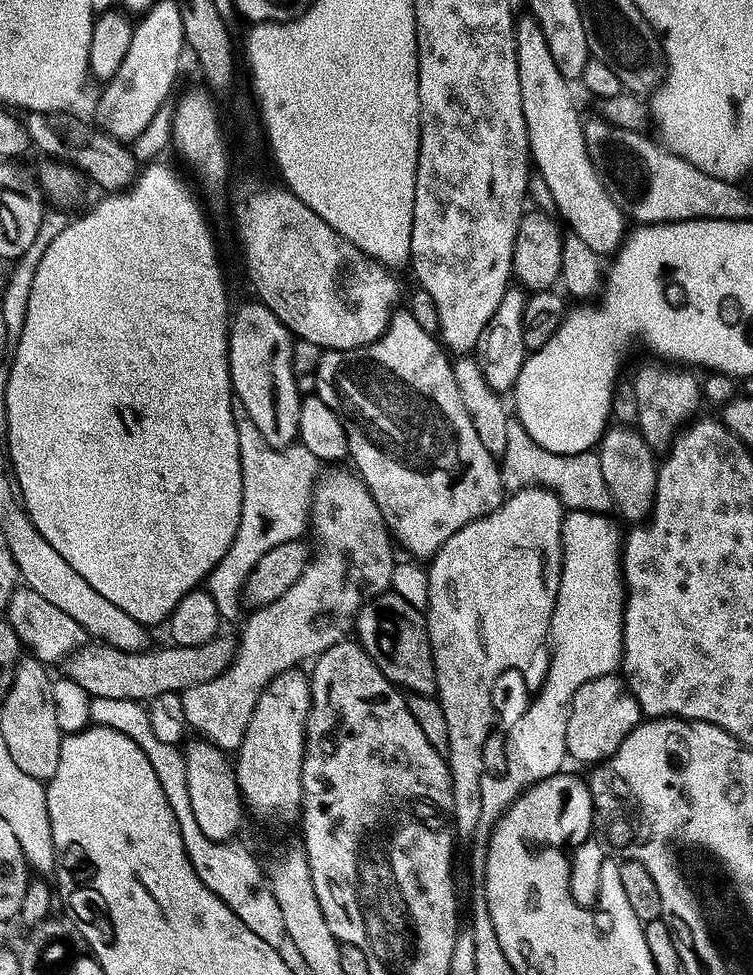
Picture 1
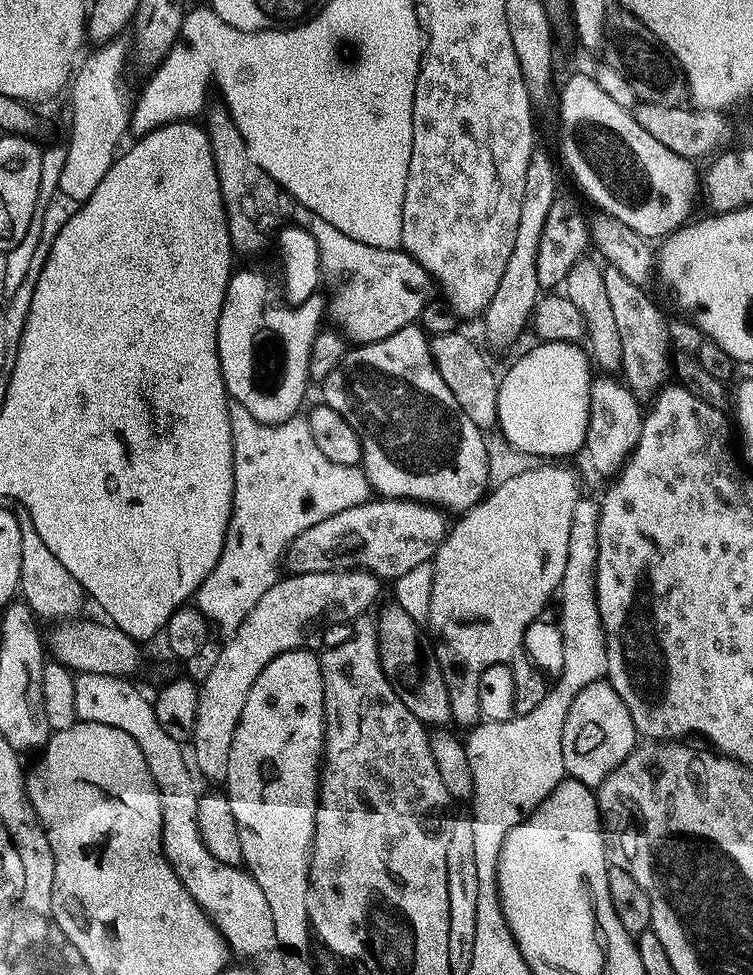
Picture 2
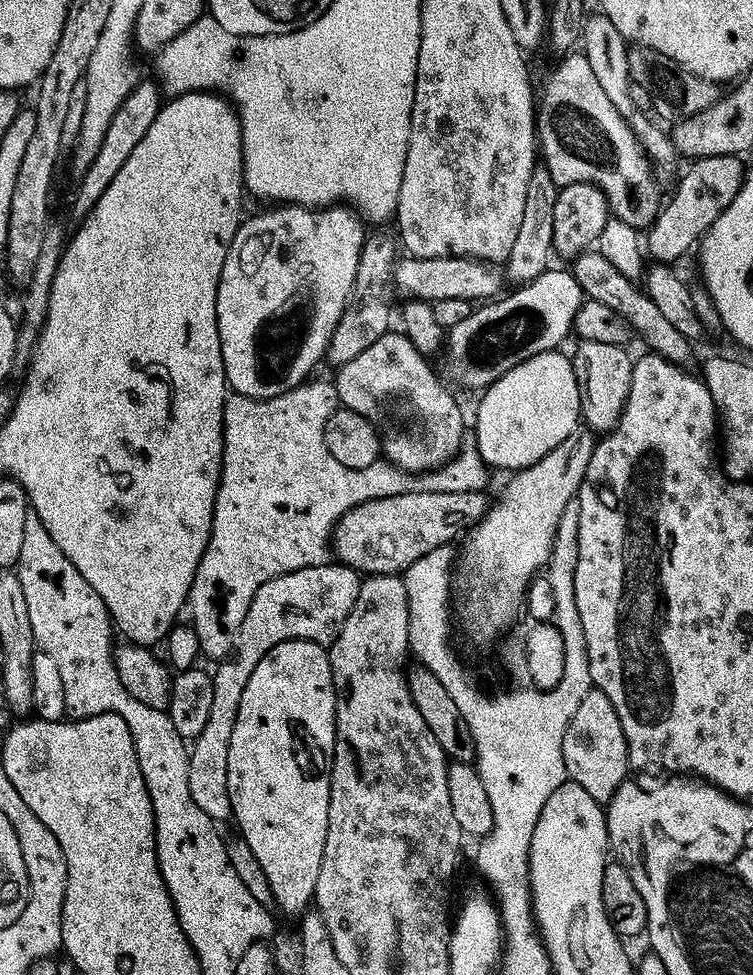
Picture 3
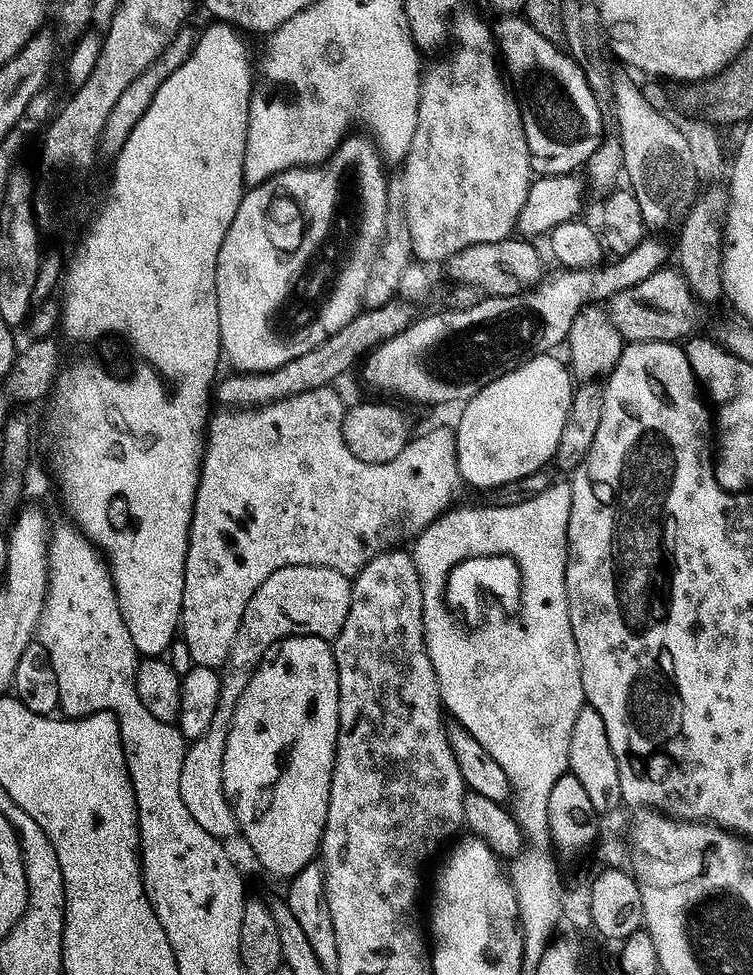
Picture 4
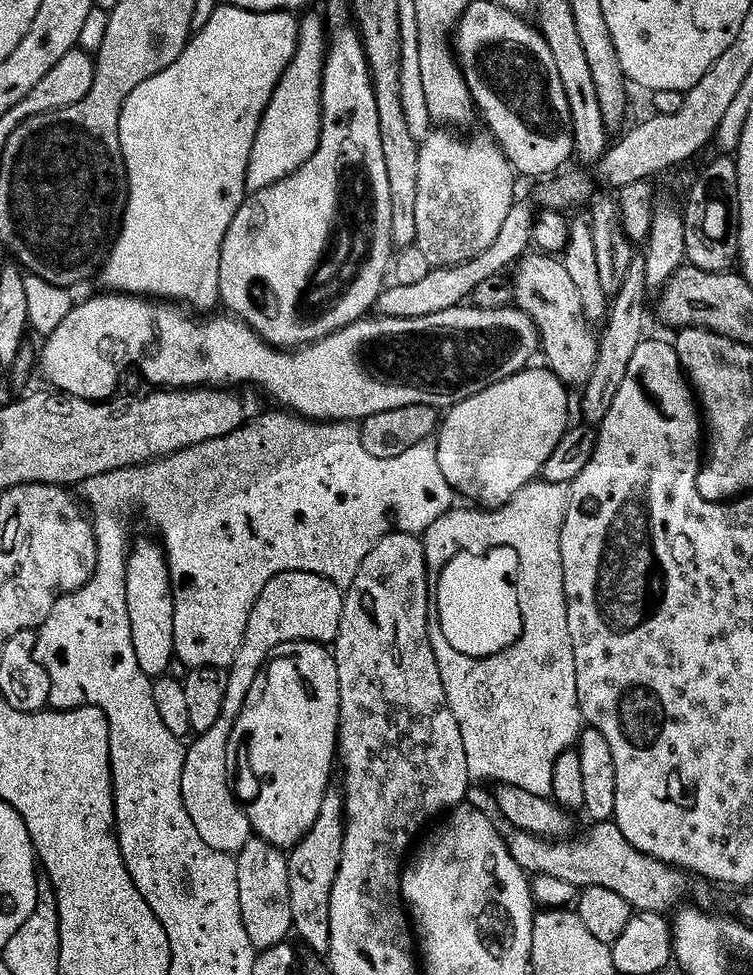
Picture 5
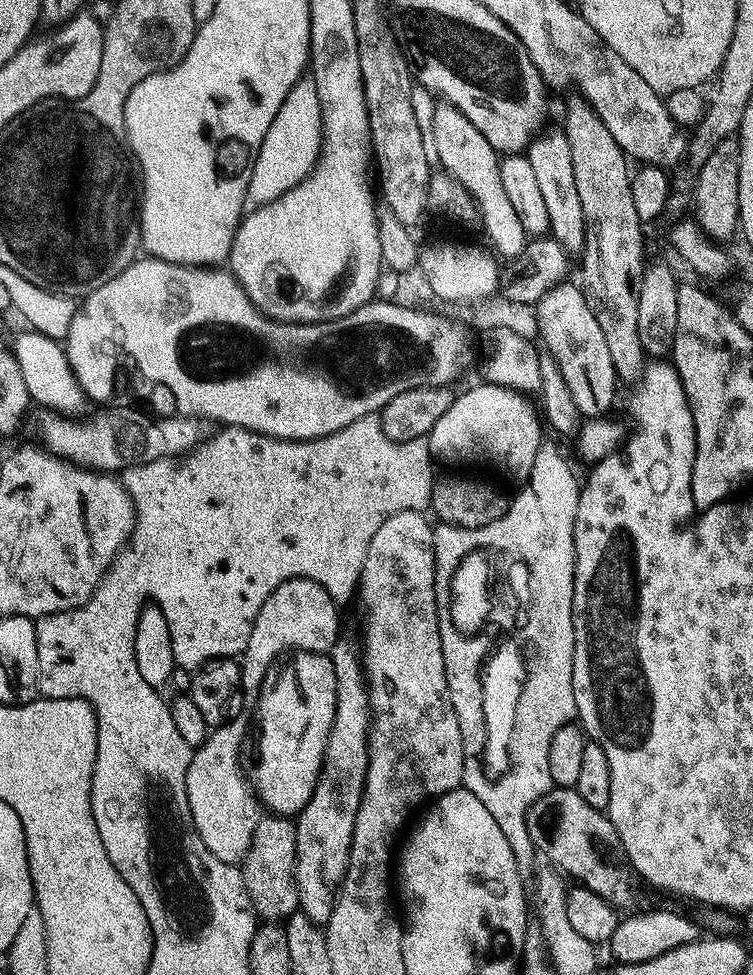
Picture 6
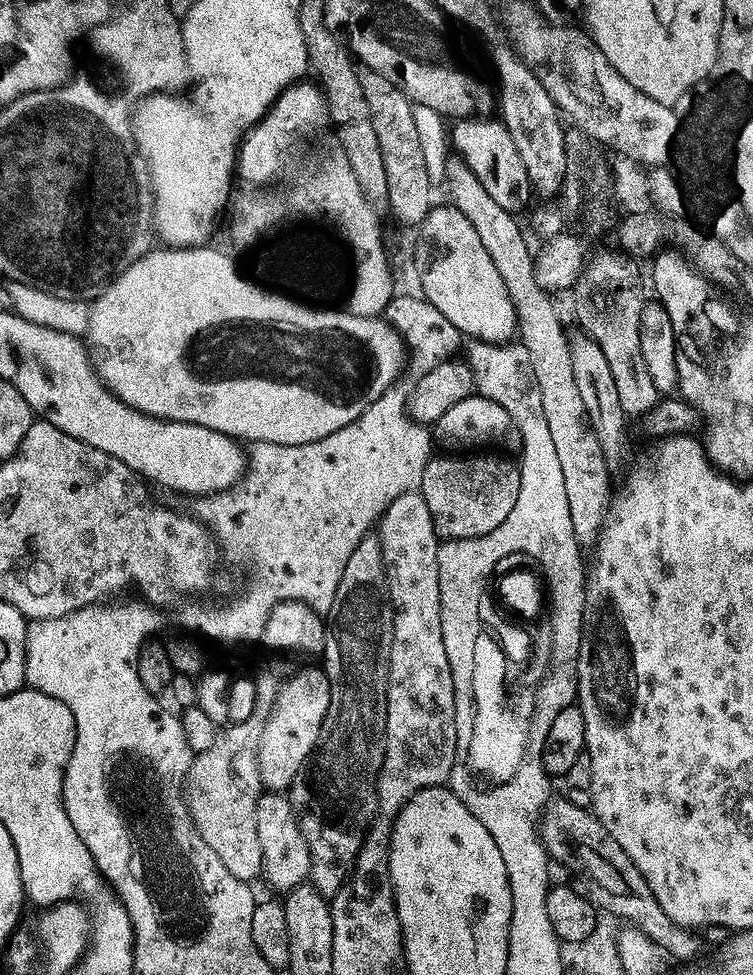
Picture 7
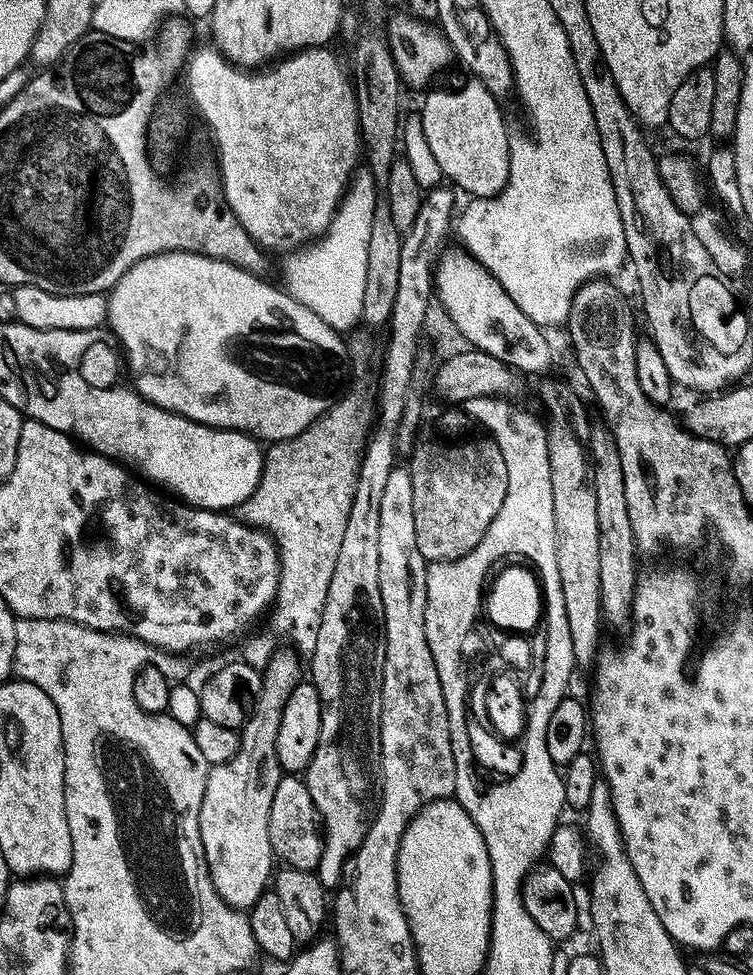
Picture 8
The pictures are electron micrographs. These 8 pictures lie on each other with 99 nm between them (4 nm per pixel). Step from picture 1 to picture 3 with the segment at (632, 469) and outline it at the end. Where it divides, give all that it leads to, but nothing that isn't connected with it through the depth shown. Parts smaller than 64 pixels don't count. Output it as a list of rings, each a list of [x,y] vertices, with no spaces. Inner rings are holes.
[[[579,339],[577,345],[570,359],[579,384],[583,423],[594,432],[611,431],[621,416],[621,410],[629,396],[630,378],[633,377],[633,357],[630,358],[626,352],[628,350],[619,344]]]

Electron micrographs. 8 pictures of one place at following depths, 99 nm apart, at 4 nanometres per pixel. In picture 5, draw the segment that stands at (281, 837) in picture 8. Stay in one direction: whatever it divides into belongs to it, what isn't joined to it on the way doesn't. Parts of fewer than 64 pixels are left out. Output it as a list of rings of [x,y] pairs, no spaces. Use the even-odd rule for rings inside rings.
[[[252,834],[234,856],[238,878],[238,906],[242,914],[242,926],[246,926],[246,938],[259,950],[275,944],[283,944],[293,931],[290,914],[290,886],[288,885],[288,858],[285,849],[266,842]]]

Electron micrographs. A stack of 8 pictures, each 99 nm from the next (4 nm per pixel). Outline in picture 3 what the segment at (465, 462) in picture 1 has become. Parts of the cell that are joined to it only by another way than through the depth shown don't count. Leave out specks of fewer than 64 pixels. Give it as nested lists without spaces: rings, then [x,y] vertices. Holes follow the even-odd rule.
[[[390,330],[374,346],[366,346],[358,358],[339,365],[340,373],[334,376],[340,404],[370,421],[380,434],[387,463],[409,474],[445,465],[465,443],[460,404],[428,362],[429,357],[420,353],[403,331]]]

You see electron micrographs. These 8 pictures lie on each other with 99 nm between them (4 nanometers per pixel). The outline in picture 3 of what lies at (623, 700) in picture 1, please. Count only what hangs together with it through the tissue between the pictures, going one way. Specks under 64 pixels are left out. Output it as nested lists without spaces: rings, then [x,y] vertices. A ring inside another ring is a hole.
[[[588,692],[578,705],[578,710],[574,710],[574,718],[570,718],[563,730],[562,758],[567,779],[582,786],[582,790],[586,790],[586,794],[590,794],[590,798],[602,806],[607,805],[621,784],[629,779],[630,773],[626,734],[622,734],[622,722],[618,722],[618,710],[614,710],[614,702],[610,702],[605,692]]]

